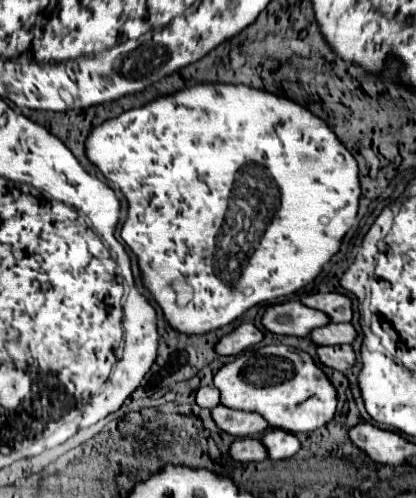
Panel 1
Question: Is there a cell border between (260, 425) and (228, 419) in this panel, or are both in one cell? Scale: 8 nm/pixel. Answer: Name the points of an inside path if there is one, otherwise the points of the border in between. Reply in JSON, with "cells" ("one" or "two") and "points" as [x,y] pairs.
{"cells":"one","points":[[244,429]]}

